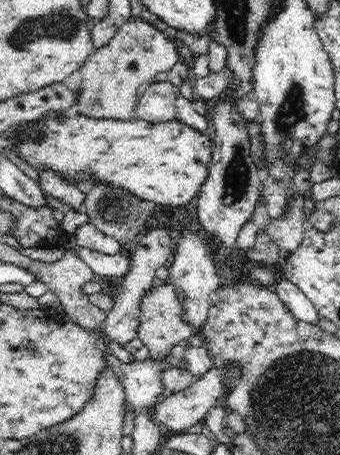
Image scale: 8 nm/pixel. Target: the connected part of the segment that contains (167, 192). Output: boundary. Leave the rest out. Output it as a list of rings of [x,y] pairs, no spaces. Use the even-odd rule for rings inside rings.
[[[70,114],[63,120],[48,118],[39,125],[44,137],[40,141],[20,140],[16,155],[32,165],[34,169],[51,169],[64,177],[66,181],[74,181],[76,185],[88,181],[112,181],[112,185],[120,185],[130,193],[143,197],[144,201],[152,201],[164,209],[187,205],[199,192],[200,186],[207,180],[208,168],[211,164],[213,141],[202,132],[196,131],[177,119],[164,123],[150,123],[146,120],[96,119],[82,114]]]

